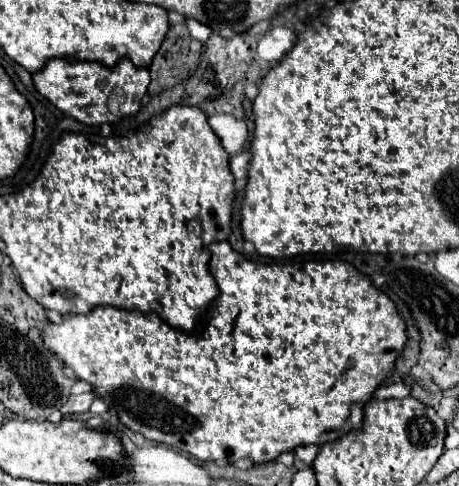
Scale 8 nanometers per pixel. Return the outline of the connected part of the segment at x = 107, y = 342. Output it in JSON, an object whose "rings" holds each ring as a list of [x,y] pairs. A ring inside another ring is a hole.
{"rings":[[[215,242],[211,244],[211,260],[209,272],[213,274],[219,296],[211,302],[209,310],[203,314],[199,324],[191,332],[181,332],[163,322],[155,312],[127,312],[113,306],[95,306],[89,314],[63,314],[61,324],[47,324],[43,328],[43,344],[59,360],[73,370],[77,380],[85,380],[93,384],[93,392],[101,400],[109,400],[109,406],[117,412],[121,424],[131,428],[133,432],[143,434],[147,440],[163,442],[167,446],[179,448],[201,462],[207,460],[221,460],[221,462],[235,462],[239,458],[251,458],[255,464],[273,462],[279,454],[295,450],[297,446],[305,444],[323,444],[329,440],[337,440],[339,436],[355,430],[363,422],[363,408],[371,400],[373,390],[381,384],[381,380],[391,374],[395,360],[403,352],[407,342],[405,322],[395,310],[395,304],[377,290],[371,280],[353,268],[353,264],[345,260],[303,260],[303,262],[285,262],[285,264],[257,264],[247,260],[243,254],[235,252],[229,242]]]}

